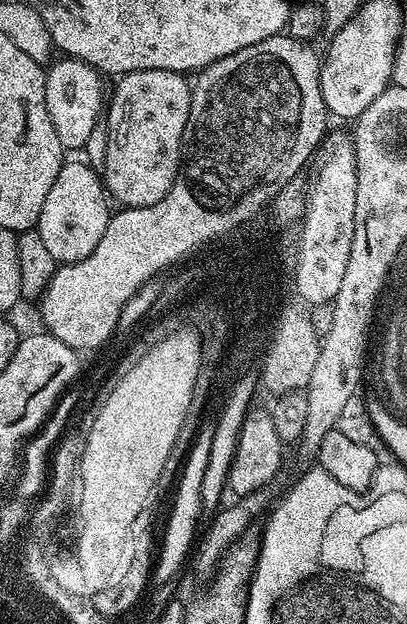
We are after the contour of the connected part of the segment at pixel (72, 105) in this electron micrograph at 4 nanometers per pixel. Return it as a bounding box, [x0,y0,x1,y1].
[45,58,107,149]

